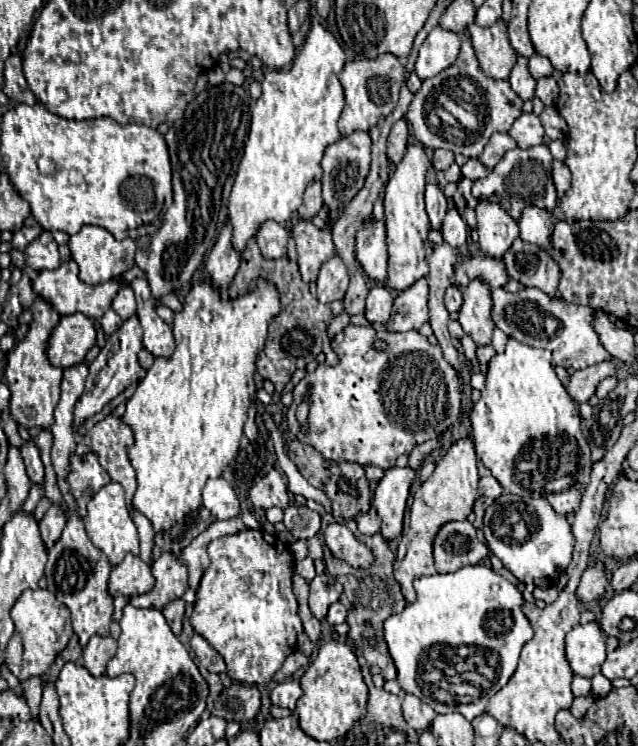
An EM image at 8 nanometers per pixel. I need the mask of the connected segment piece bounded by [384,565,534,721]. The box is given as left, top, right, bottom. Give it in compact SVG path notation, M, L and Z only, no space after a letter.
M472 565L462 567L456 573L446 575L430 575L430 577L418 577L414 583L414 589L418 593L418 599L412 605L406 605L406 609L398 615L392 615L384 621L384 639L388 643L388 651L396 663L398 669L398 683L404 691L420 697L424 703L428 703L436 713L452 713L458 711L466 719L474 719L480 713L484 713L488 697L482 691L470 691L470 683L450 679L448 663L446 661L428 661L428 647L432 645L476 645L482 649L490 649L498 653L498 665L496 667L512 667L512 673L516 671L518 657L522 647L532 639L534 631L528 623L528 617L522 611L522 605L526 603L524 595L518 591L516 585L512 585L508 579L504 579L500 573L496 573L488 565Z

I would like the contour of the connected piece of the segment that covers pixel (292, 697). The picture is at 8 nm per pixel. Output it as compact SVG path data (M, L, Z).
M288 679L284 683L278 683L272 693L270 693L270 699L272 699L272 705L278 705L278 707L288 707L290 711L294 711L296 707L296 701L302 697L302 689L300 689L300 683L294 681L294 679Z

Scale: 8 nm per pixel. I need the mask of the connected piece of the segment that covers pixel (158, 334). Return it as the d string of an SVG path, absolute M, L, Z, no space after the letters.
M134 279L130 287L136 293L136 303L138 303L138 319L144 329L144 347L154 355L154 357L164 357L170 359L174 351L174 337L172 337L172 327L166 325L158 315L156 307L150 297L150 287L144 279Z

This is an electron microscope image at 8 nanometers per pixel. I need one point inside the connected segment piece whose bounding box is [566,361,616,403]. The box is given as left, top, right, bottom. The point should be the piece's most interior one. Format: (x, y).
(583, 383)

